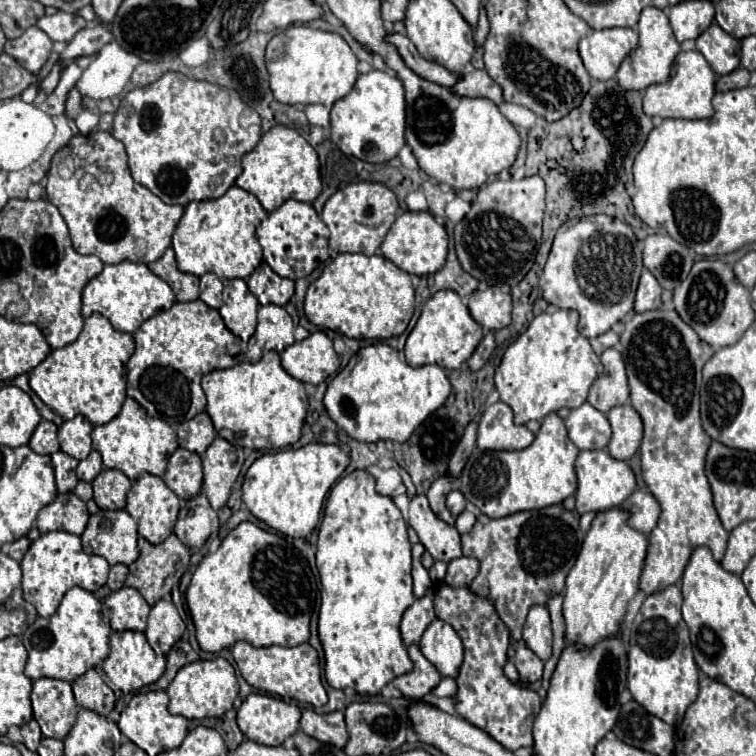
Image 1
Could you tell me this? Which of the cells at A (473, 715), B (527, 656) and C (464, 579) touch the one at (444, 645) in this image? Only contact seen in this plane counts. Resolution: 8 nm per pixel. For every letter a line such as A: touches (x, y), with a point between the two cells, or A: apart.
A: touches (460, 640)
B: apart
C: apart

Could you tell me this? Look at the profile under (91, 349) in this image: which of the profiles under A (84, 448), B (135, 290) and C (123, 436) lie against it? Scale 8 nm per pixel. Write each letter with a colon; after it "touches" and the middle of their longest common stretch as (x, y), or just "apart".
A: touches (83, 415)
B: touches (110, 322)
C: touches (114, 417)

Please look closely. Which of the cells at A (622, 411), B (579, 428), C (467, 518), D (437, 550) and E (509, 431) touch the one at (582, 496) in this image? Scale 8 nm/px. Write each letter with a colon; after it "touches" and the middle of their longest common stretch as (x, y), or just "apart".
A: touches (615, 457)
B: touches (593, 449)
C: apart
D: apart
E: apart

